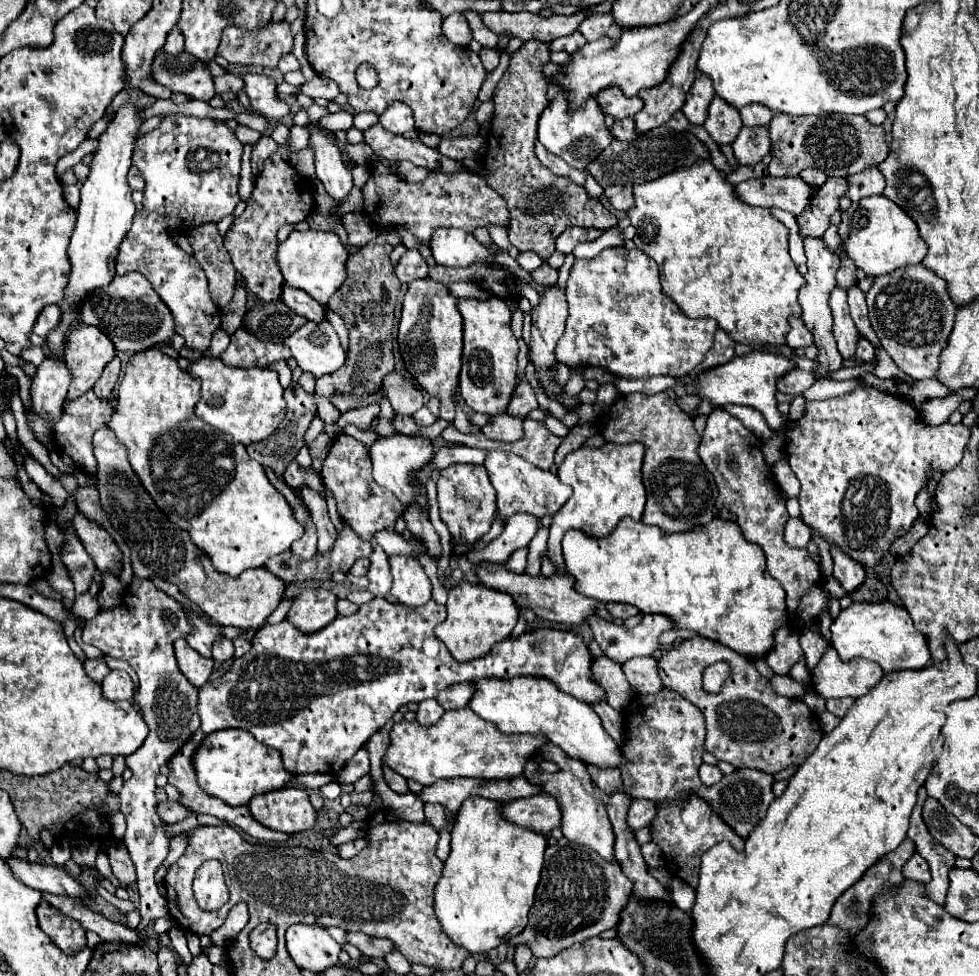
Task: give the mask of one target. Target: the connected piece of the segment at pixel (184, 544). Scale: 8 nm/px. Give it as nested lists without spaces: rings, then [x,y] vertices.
[[[99,429],[95,433],[93,453],[97,459],[99,501],[107,519],[131,549],[133,575],[141,579],[159,577],[167,583],[175,583],[185,597],[221,625],[239,629],[261,627],[267,615],[271,615],[281,603],[285,583],[265,567],[243,571],[241,577],[227,577],[225,573],[215,571],[211,559],[207,559],[201,549],[195,549],[193,541],[189,541],[189,533],[171,523],[155,501],[151,501],[151,495],[143,489],[143,483],[135,477],[131,463],[127,461],[127,451],[111,429]]]

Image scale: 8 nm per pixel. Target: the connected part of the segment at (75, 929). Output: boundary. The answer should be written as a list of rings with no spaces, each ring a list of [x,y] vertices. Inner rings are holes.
[[[41,901],[37,907],[37,919],[41,931],[65,953],[75,955],[85,947],[85,929],[79,921],[63,915],[59,909]]]

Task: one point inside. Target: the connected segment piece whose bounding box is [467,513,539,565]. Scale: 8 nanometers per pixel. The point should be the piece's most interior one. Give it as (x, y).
(519, 530)

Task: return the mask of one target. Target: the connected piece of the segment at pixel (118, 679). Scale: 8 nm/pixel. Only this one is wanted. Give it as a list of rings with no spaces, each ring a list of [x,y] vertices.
[[[109,671],[101,687],[103,687],[103,695],[109,701],[133,701],[135,685],[125,671]]]

